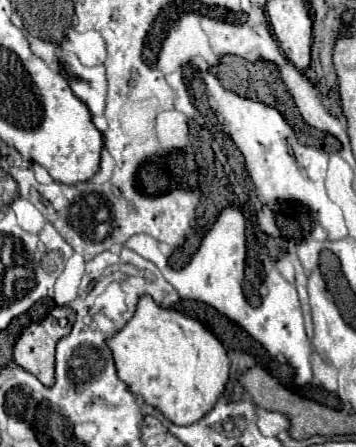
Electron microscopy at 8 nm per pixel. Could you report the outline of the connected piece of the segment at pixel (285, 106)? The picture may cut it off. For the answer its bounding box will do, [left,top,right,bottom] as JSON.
[211,56,325,146]

